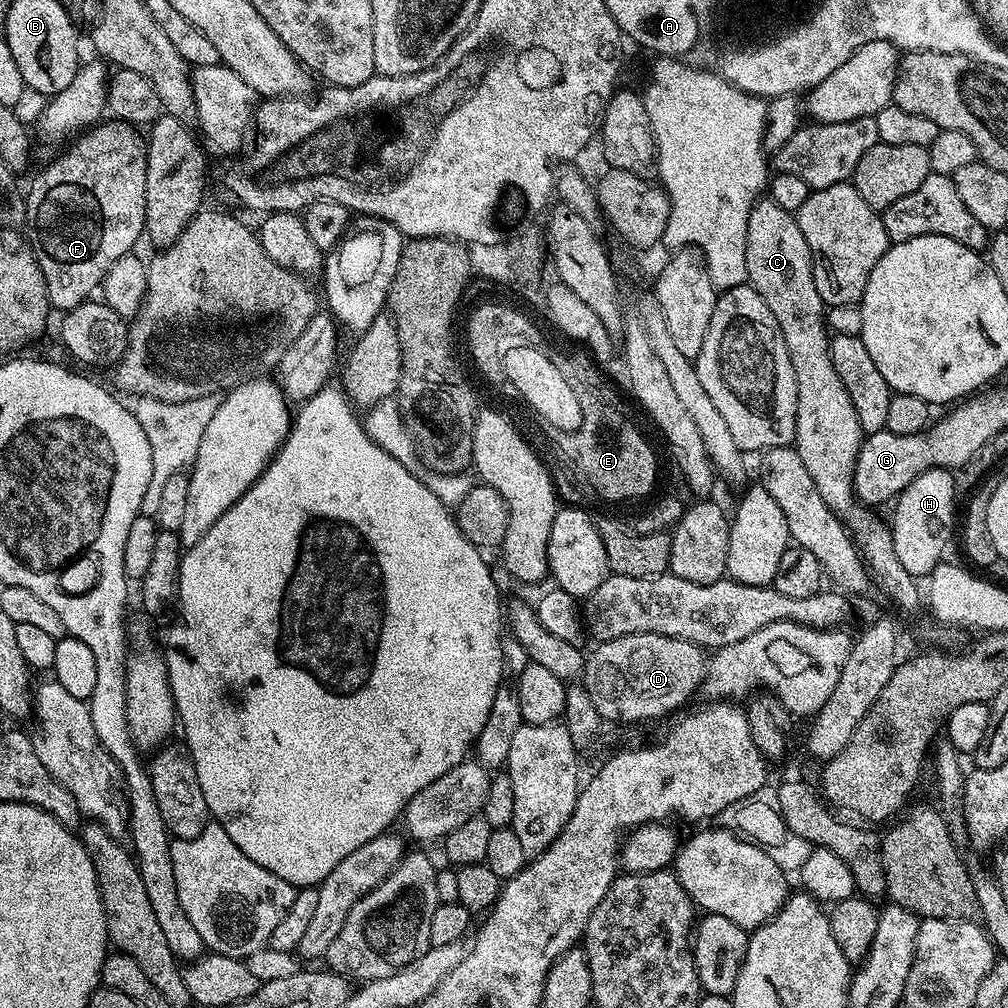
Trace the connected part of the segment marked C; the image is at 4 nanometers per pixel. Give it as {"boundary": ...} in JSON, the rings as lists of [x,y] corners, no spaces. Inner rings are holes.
{"boundary":[[[771,198],[757,200],[756,205],[750,210],[750,218],[746,222],[746,270],[747,283],[762,298],[762,302],[770,306],[770,314],[774,314],[778,322],[778,330],[782,330],[782,338],[786,342],[790,362],[794,366],[796,379],[794,447],[802,458],[802,466],[810,470],[810,478],[814,478],[814,486],[818,486],[818,494],[822,494],[822,502],[826,502],[826,506],[830,506],[832,512],[849,521],[860,520],[864,516],[865,509],[858,503],[856,492],[852,489],[854,466],[862,443],[858,414],[854,410],[854,402],[850,402],[850,394],[846,394],[846,386],[842,386],[842,378],[838,378],[838,370],[834,370],[830,329],[826,323],[826,305],[818,294],[818,286],[814,286],[810,246],[806,246],[806,238],[802,238],[802,230],[795,215],[782,210],[782,206],[778,206]]]}

